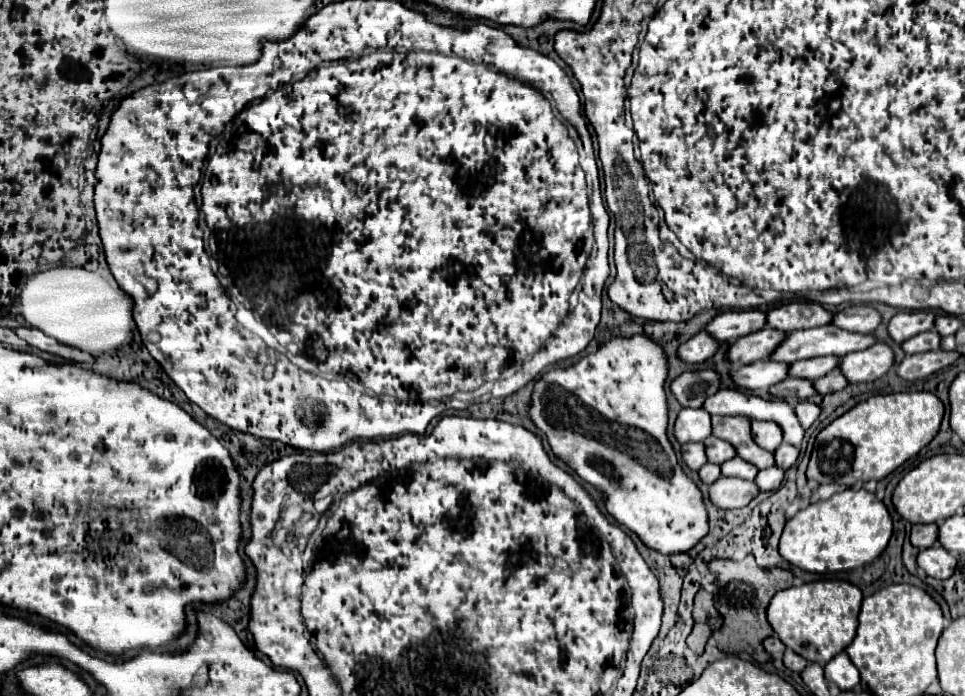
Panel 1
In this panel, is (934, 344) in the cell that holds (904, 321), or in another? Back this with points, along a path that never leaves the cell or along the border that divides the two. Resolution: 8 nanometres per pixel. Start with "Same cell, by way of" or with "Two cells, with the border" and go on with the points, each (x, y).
Two cells, with the border (901, 344), (902, 342), (908, 340), (908, 338), (917, 336), (922, 332), (927, 332), (928, 330), (934, 329)

